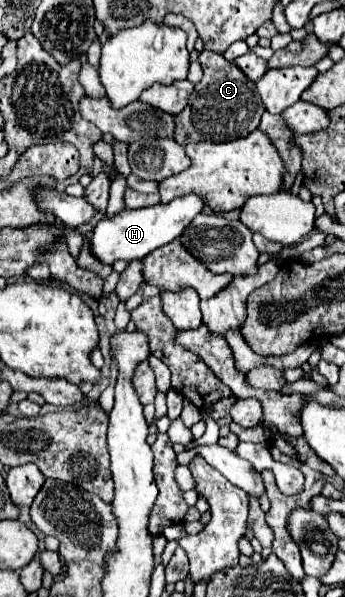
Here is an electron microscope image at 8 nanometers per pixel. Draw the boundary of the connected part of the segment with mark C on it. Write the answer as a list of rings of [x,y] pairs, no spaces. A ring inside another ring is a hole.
[[[205,49],[199,55],[199,63],[203,67],[203,79],[195,85],[195,91],[189,97],[189,105],[175,117],[175,141],[183,147],[187,143],[199,141],[233,141],[257,129],[265,107],[257,95],[255,83],[221,53]]]

